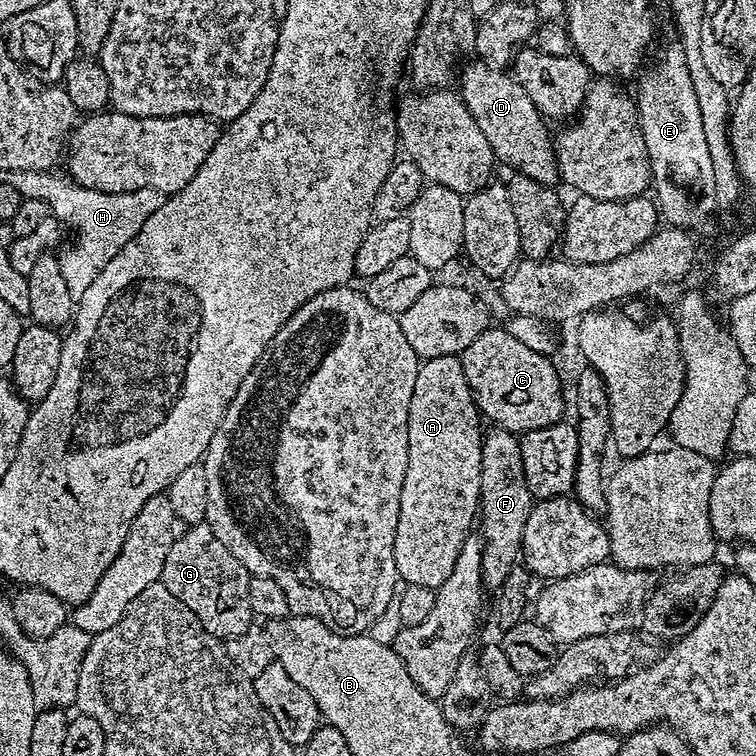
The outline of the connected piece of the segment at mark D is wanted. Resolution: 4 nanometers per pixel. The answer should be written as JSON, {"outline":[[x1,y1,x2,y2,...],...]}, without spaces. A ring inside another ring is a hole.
{"outline":[[478,58,473,59,473,64,467,64,463,65,458,76,458,95,470,110,474,122,478,122,478,130,486,134,486,142,490,142,490,150,496,155,497,161,512,168,508,170,513,173,534,178,534,182,555,185,558,171,554,136,551,131,548,133,549,125,534,102,530,102,526,90,518,86,515,76,492,68]]}

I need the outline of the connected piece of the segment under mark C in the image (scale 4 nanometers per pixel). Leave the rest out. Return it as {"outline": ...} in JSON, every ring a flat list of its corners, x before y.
{"outline":[[489,326,459,354,466,382,481,417,513,434,561,423,564,416,564,388,549,357,530,350,507,332,504,326]]}

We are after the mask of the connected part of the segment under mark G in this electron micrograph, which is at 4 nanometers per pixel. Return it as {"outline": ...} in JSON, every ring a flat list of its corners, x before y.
{"outline":[[206,522,185,527,183,531,181,536,179,533,172,541,170,554,166,554,166,566,162,566,159,583,164,584,166,590,170,590,170,594,174,594,174,598,178,598,178,602,182,602,182,606,186,606,186,610,190,610,190,614,194,614,194,618,198,618,201,626,212,636,227,642,238,634,246,634,246,630,254,624,250,610,252,576,246,566,242,566,242,562,238,562,238,558,234,558,234,554,230,554,230,550,226,550,222,542,218,542,214,530,210,530]]}

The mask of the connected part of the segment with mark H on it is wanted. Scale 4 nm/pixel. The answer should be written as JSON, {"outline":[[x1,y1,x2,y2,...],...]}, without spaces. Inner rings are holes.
{"outline":[[26,170,25,172,7,173,6,180,18,190,25,200,38,198,48,204,48,211,60,221,65,229,76,231,76,241,60,256,62,278,66,278,66,287,70,290,70,298,79,302,82,294,86,294,86,286,94,282,100,273,122,250,122,246,129,244,141,226,158,210,162,202,161,193,152,188,143,188,133,192,99,192,76,183,71,176,61,174,55,176,55,171,39,172]]}

